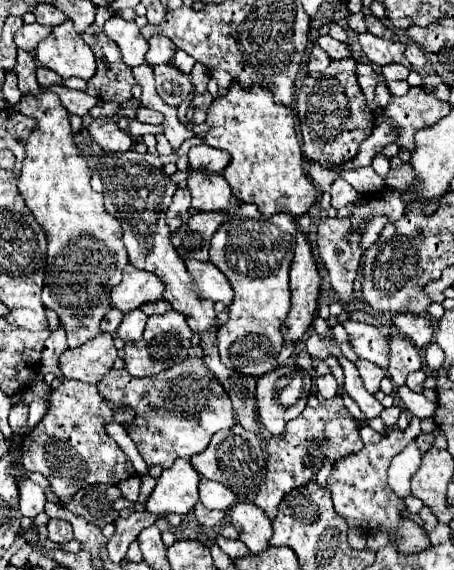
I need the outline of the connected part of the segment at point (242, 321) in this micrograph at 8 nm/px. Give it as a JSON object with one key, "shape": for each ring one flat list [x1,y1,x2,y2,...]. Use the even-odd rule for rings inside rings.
{"shape":[[189,168,187,188,191,192,191,206,199,210,227,210,229,226,221,226,209,250,209,260,229,278,235,290,233,304,229,306,229,322,217,334,219,354,225,366,245,376,263,376,277,366,277,356,283,348,281,324,289,312,289,266,295,244,293,216,283,212,261,220,263,214,257,206,233,204,231,188,221,174]]}

